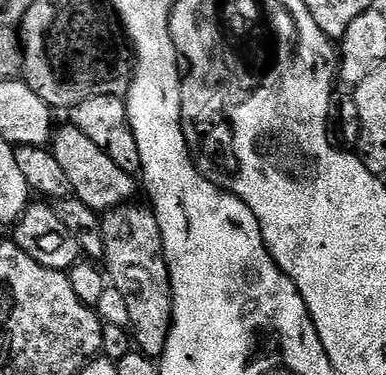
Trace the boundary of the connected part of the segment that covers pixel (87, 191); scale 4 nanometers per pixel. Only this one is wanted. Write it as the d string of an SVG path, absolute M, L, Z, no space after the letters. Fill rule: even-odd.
M58 125L53 132L51 149L55 160L59 160L59 165L63 167L63 172L67 172L72 197L83 200L87 208L104 212L134 201L133 193L139 190L138 179L123 172L123 168L119 168L119 164L115 164L115 160L111 160L103 148L99 148L99 144L92 143L83 132L79 132L77 126Z

